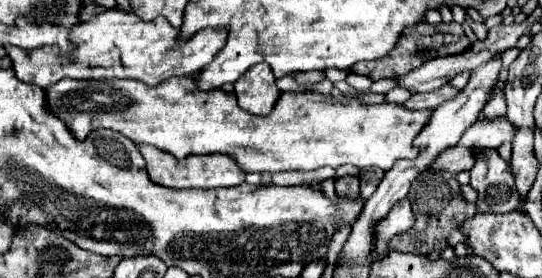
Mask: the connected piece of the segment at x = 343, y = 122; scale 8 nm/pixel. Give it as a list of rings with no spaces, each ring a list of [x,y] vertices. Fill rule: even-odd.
[[[172,77],[172,81],[164,81],[152,89],[148,85],[140,85],[140,81],[128,79],[62,79],[56,85],[44,89],[46,105],[52,115],[62,119],[70,133],[84,141],[90,131],[96,129],[112,129],[120,135],[128,137],[134,145],[152,145],[160,151],[174,155],[176,159],[184,159],[188,155],[204,155],[204,153],[226,153],[238,161],[238,165],[248,173],[276,173],[276,171],[312,171],[318,167],[340,167],[340,165],[356,165],[360,169],[380,167],[388,171],[398,159],[416,157],[416,149],[412,149],[412,141],[416,133],[420,133],[422,125],[428,123],[432,111],[406,111],[396,103],[380,103],[380,105],[360,105],[358,99],[346,95],[318,95],[312,91],[304,93],[282,93],[276,109],[268,117],[256,117],[238,107],[236,95],[226,93],[222,89],[212,89],[210,93],[200,93],[192,77]]]

